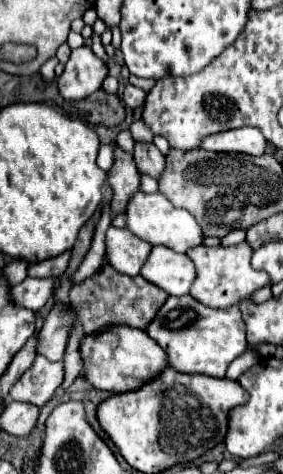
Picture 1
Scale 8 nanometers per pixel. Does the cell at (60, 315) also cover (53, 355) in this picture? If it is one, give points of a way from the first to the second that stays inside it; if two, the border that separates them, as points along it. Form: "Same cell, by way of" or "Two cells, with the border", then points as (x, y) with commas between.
Same cell, by way of (48, 336)

